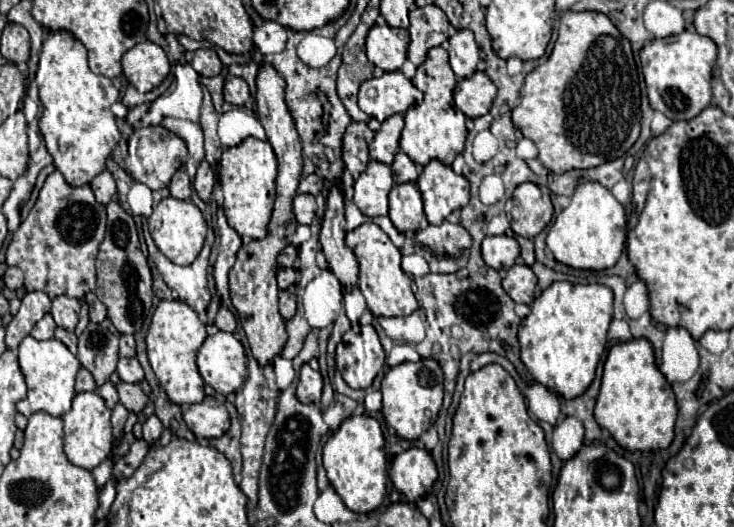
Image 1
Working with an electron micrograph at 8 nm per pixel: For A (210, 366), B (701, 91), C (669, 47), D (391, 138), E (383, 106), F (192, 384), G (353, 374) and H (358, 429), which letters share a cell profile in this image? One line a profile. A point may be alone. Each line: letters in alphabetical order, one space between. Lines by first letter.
A
B C
D
E
F
G
H

